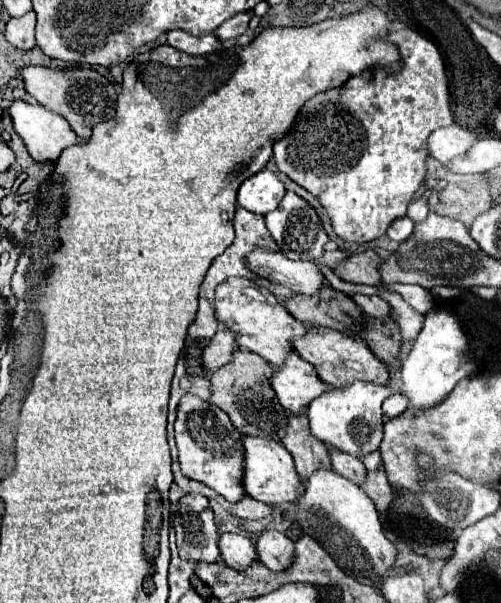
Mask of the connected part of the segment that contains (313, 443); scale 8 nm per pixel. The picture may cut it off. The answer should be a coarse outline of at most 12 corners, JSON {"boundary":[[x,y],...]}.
{"boundary":[[290,415],[282,443],[302,481],[332,467],[328,447],[310,435],[304,415]]}

